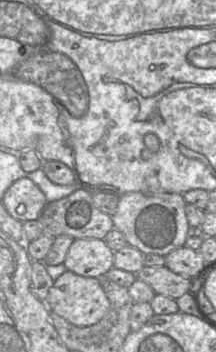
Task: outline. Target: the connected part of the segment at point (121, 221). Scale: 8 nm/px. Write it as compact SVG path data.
M128 192L119 196L119 203L112 216L114 228L121 231L128 244L139 249L144 254L159 254L166 256L171 251L185 246L190 229L183 194L143 194Z

